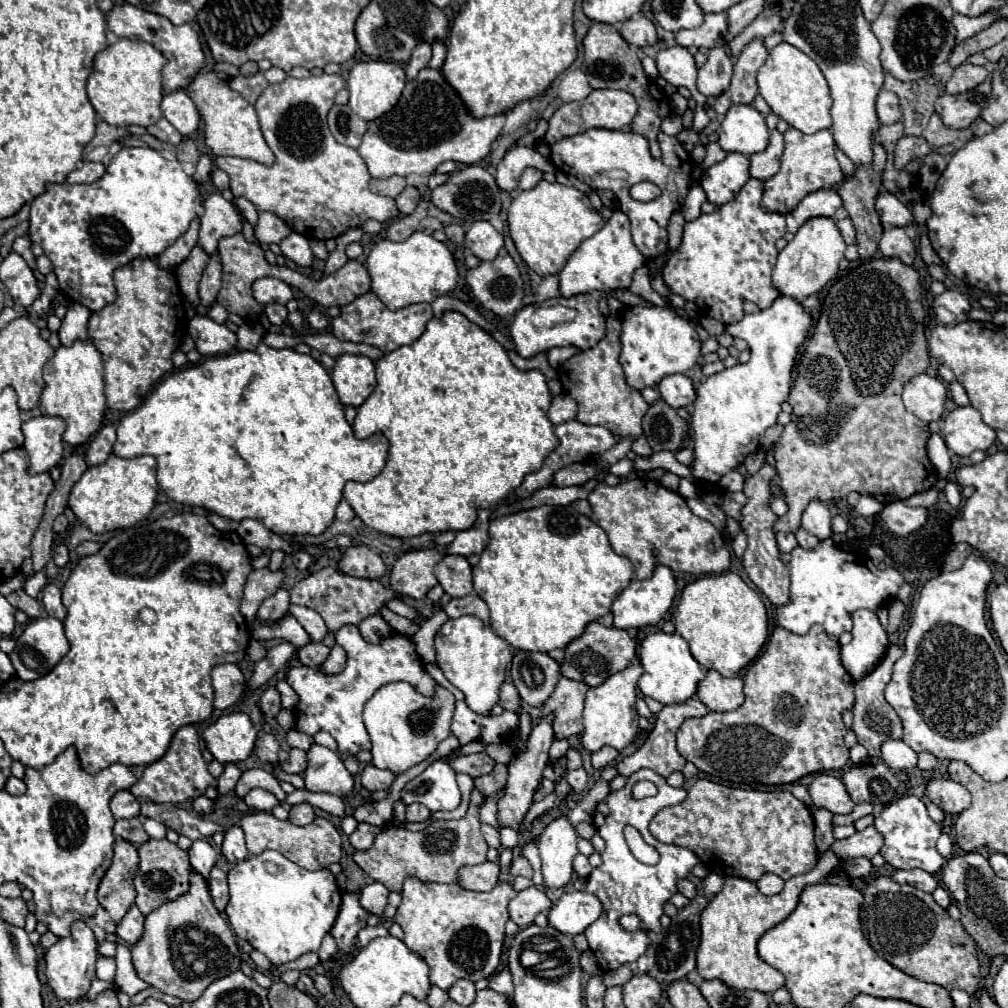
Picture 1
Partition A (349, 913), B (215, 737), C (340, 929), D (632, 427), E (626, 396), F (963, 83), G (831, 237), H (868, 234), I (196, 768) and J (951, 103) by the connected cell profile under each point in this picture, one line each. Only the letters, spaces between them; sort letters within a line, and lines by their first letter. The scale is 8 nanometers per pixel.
A C
B
D E
F
G
H
I
J

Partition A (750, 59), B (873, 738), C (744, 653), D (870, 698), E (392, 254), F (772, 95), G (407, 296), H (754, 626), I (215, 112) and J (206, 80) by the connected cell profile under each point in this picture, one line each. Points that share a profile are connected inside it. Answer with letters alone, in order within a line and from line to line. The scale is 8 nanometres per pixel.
A
B D
C H
E G
F
I J

